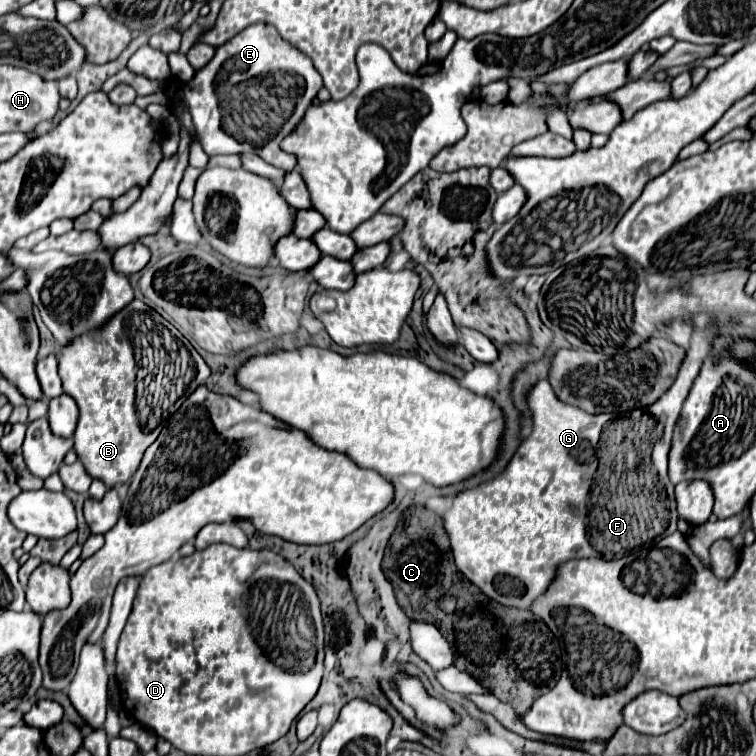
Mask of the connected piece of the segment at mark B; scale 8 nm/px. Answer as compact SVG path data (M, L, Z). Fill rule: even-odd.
M120 310L100 328L94 328L88 334L72 338L70 344L58 350L58 370L64 392L72 396L80 408L80 420L74 432L74 450L78 454L78 460L84 464L86 472L92 478L100 478L108 488L120 482L128 482L130 476L138 470L146 448L158 438L158 432L144 432L138 422L138 410L134 404L138 364L134 358L132 342L128 342L128 334L124 334L124 318L126 318L124 312L126 310Z

